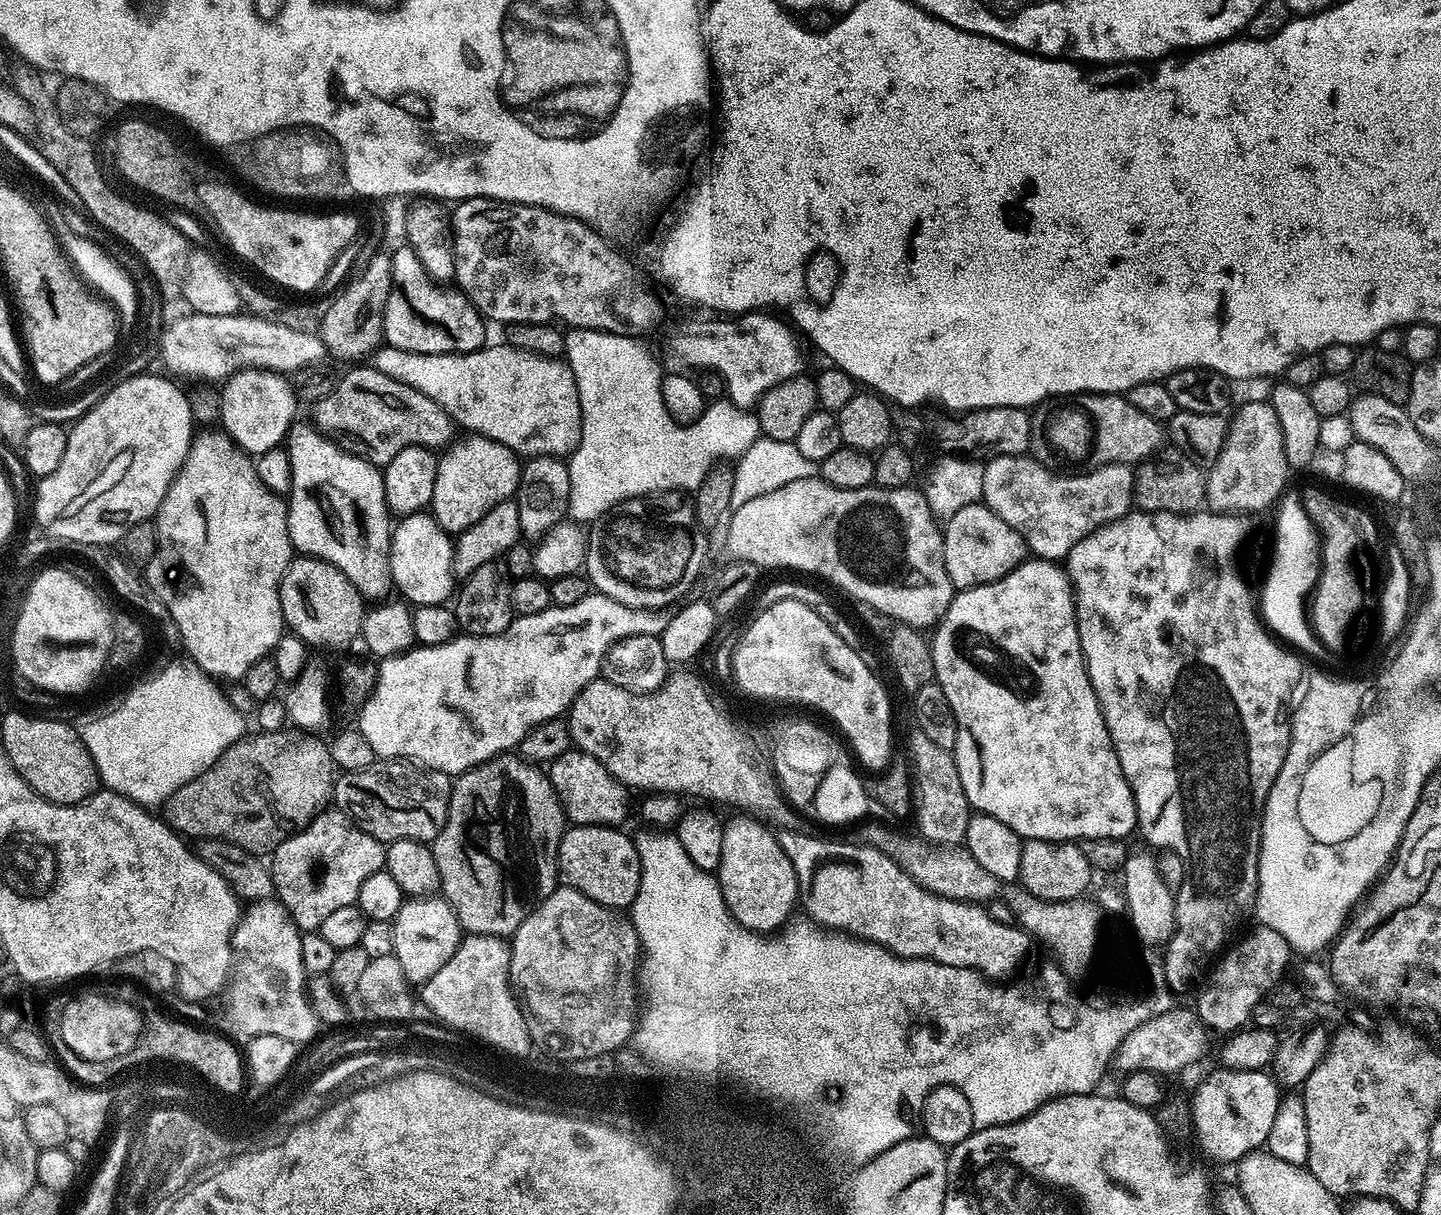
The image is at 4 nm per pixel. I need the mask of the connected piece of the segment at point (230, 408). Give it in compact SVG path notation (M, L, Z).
M244 368L223 381L220 392L220 424L223 431L228 433L228 436L243 452L258 457L266 450L281 447L285 443L287 434L297 419L296 408L298 409L298 397L290 380L288 384L288 380L287 375L268 372L265 368Z

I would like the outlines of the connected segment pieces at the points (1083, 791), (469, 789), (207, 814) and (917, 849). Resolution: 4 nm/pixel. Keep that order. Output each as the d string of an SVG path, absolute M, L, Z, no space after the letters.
M1029 558L998 582L957 591L946 614L940 619L940 623L935 625L935 632L936 637L933 635L930 640L936 671L935 683L942 686L942 694L946 694L946 699L950 702L950 710L954 710L954 718L958 722L958 738L954 749L958 778L962 778L962 790L966 790L966 798L976 812L984 812L988 816L998 818L998 822L1006 822L1006 826L1010 826L1010 830L1017 832L1024 840L1061 842L1079 842L1098 838L1124 840L1131 832L1137 831L1136 799L1132 797L1132 785L1122 774L1118 754L1112 745L1100 703L1094 694L1094 686L1084 665L1080 631L1076 625L1074 587L1071 577L1059 563Z
M505 754L495 756L493 760L488 760L480 764L477 768L471 768L469 772L461 772L458 777L458 790L453 791L448 807L448 817L446 826L431 841L430 847L434 854L434 862L438 862L438 874L440 875L439 891L443 899L451 904L456 911L456 917L461 929L465 933L474 936L499 936L501 938L511 937L512 933L522 926L522 922L534 911L538 905L548 897L558 886L558 869L556 867L556 855L558 846L566 831L566 817L564 808L560 805L560 800L556 797L556 791L550 781L548 781L547 771L541 770L537 765L529 764L526 760L521 760L519 755Z
M303 730L257 731L255 735L232 744L205 772L198 772L192 780L172 789L162 805L162 816L168 827L185 838L197 836L200 842L226 840L247 852L271 854L287 836L300 831L316 817L334 792L331 747L325 741L323 744L319 735Z
M868 824L861 830L859 839L863 843L878 849L896 863L903 872L917 880L926 891L936 896L945 896L951 900L966 900L969 902L987 902L997 895L997 880L978 862L974 862L967 850L957 850L952 846L937 846L928 843L923 838L911 840L900 832L891 832L880 824Z

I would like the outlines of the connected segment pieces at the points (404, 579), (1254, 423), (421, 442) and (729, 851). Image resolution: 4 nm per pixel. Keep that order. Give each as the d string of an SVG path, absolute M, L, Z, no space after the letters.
M417 514L401 519L392 529L390 570L393 585L409 605L448 604L458 588L452 568L454 540L431 514Z
M1267 399L1252 400L1236 412L1236 417L1228 420L1228 438L1224 443L1222 454L1207 469L1208 498L1207 507L1224 516L1243 516L1252 518L1255 512L1264 512L1275 505L1285 491L1284 483L1288 480L1290 469L1286 458L1286 446L1282 442L1282 426L1278 426L1278 414Z
M371 366L341 375L336 389L318 401L314 412L315 427L341 448L377 466L389 464L394 454L410 446L440 450L454 440L454 421L445 408L426 398L426 394L402 382L394 382L394 378L386 378L386 374Z
M729 819L725 823L718 879L730 914L752 932L772 934L783 929L789 923L792 907L797 907L798 885L794 866L790 858L786 858L786 850L782 850L779 835L756 820Z

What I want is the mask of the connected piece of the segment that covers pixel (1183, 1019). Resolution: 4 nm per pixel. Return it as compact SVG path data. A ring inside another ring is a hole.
M1174 1008L1170 1012L1149 1018L1121 1041L1121 1049L1114 1058L1120 1073L1154 1072L1166 1076L1192 1063L1200 1056L1206 1030L1193 1009Z

